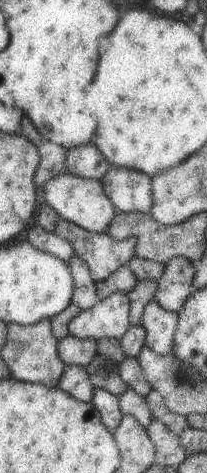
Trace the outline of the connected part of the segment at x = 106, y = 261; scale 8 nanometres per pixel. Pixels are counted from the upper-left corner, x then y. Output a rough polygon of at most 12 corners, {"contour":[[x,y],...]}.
{"contour":[[63,218],[54,231],[71,242],[96,283],[136,256],[136,237],[119,241]]}

